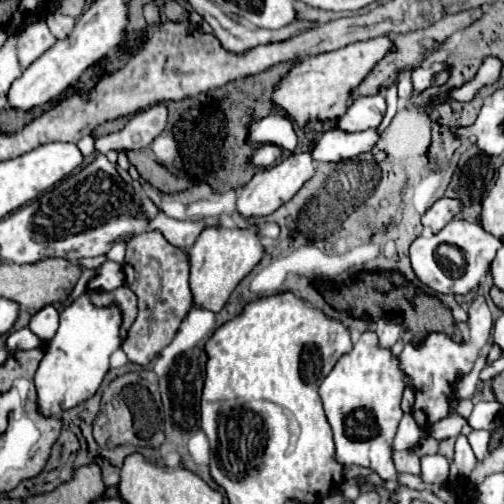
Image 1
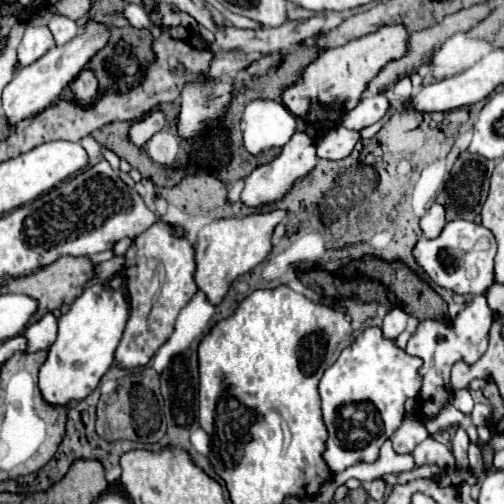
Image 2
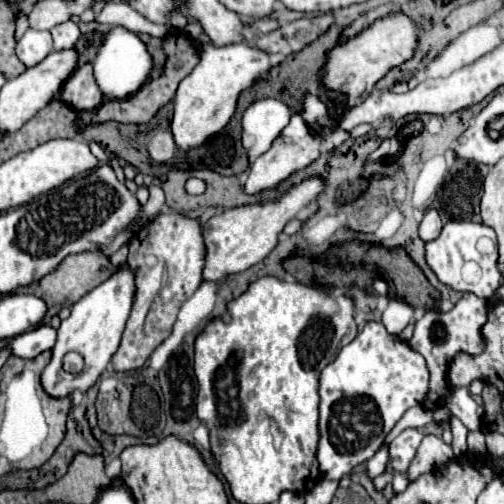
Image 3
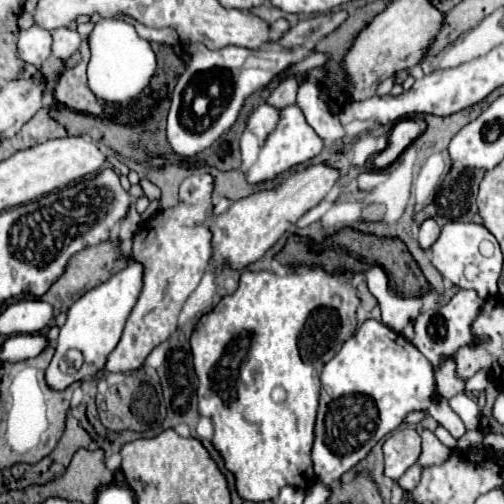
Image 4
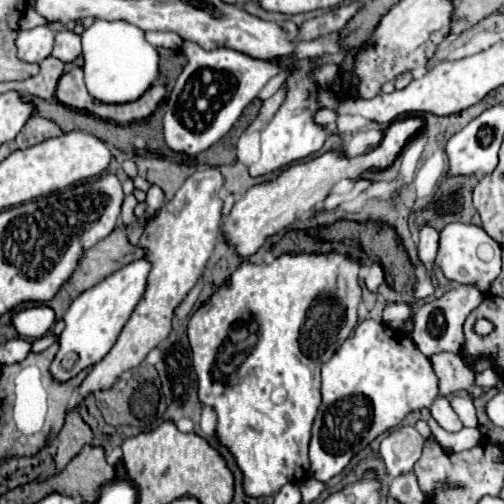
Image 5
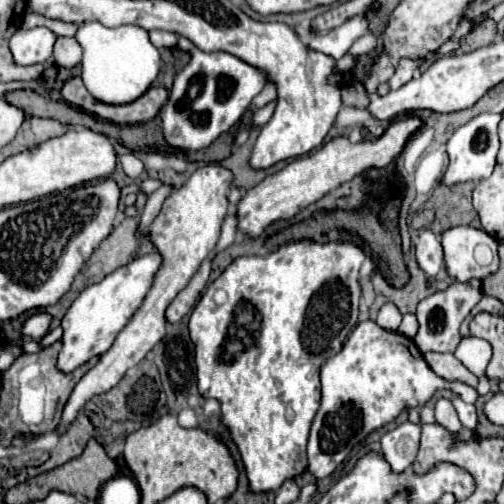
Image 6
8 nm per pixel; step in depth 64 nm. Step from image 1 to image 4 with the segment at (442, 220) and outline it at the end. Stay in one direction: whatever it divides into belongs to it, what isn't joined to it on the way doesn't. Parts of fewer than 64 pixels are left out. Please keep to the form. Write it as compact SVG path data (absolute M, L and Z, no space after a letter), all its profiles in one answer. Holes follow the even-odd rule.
M426 218L426 220L422 222L422 226L420 226L420 232L418 232L418 242L420 242L420 246L422 246L424 250L428 250L428 248L436 242L438 234L440 234L440 226L436 224L436 220L434 220L434 218Z

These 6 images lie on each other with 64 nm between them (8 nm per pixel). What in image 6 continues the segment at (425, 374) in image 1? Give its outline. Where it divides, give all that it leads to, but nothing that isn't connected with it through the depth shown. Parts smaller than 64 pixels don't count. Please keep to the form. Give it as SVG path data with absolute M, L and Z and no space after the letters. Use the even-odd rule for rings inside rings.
M452 284L442 292L436 292L428 298L424 298L418 304L416 310L416 318L418 318L418 334L414 336L414 344L418 346L418 350L422 354L426 352L454 352L456 344L460 344L462 336L460 336L460 324L462 320L468 316L468 312L480 302L484 294L480 292L480 288L472 286L472 284Z

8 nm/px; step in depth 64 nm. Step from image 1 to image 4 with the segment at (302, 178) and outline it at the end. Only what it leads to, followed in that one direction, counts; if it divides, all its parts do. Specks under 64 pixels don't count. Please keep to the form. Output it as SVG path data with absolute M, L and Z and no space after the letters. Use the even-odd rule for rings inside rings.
M288 106L282 112L282 120L278 122L276 130L268 136L264 148L260 150L260 156L256 160L256 164L248 170L248 182L250 184L260 184L260 182L268 182L274 180L276 176L284 174L284 170L290 170L292 166L304 164L306 160L312 160L314 156L318 156L322 150L322 138L308 126L308 122L304 120L300 108L296 106Z

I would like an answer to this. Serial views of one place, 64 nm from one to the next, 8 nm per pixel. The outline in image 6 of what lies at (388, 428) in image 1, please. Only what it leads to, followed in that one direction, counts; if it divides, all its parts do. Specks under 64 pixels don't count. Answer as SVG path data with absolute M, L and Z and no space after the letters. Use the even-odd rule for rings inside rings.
M374 320L360 322L352 330L348 340L344 342L342 350L336 356L332 356L330 360L326 360L326 364L322 366L322 404L320 404L320 408L314 416L312 428L310 428L308 472L318 480L330 476L346 460L346 456L352 452L352 448L356 444L360 444L368 434L394 422L400 416L400 412L404 412L408 406L416 406L416 410L422 408L424 404L428 404L432 400L436 390L442 390L442 388L454 390L458 396L464 398L464 402L470 402L470 404L474 404L474 400L478 398L478 394L472 386L462 384L462 382L446 382L440 376L436 376L434 370L426 364L422 352L416 348L416 344L408 336L404 336L400 332L384 330Z

